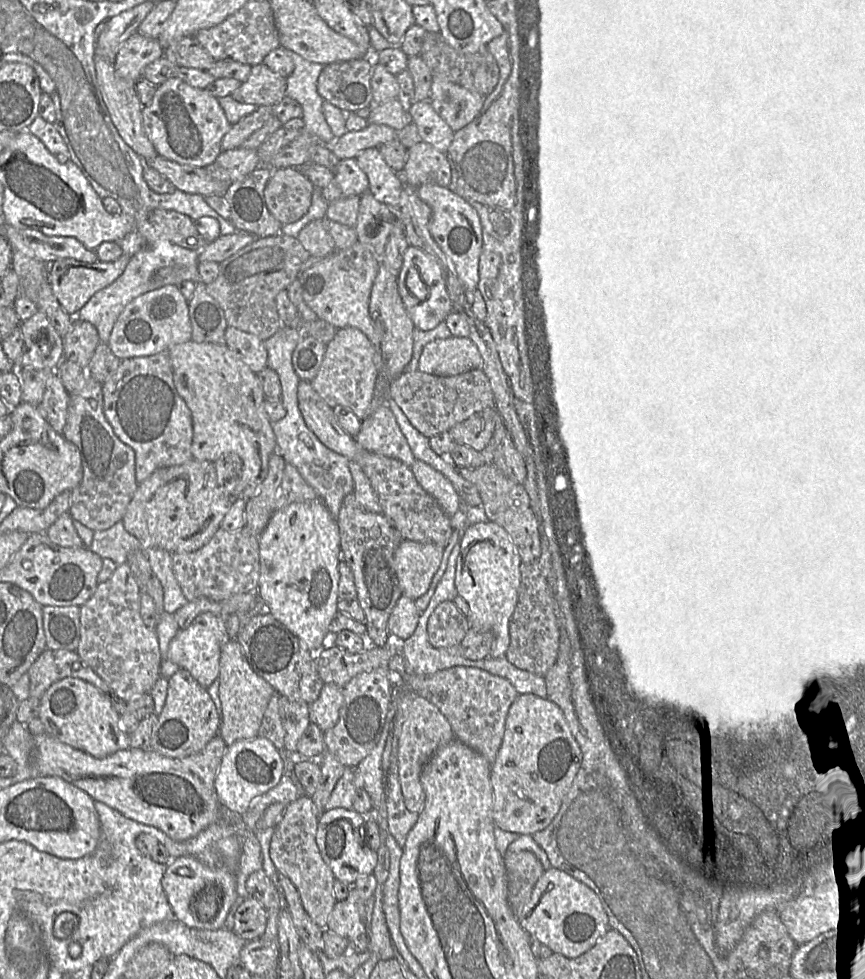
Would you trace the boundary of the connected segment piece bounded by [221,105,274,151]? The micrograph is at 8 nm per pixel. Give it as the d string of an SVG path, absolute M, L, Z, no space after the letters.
M259 106L252 113L231 125L221 141L222 151L240 148L243 142L274 116L274 106Z

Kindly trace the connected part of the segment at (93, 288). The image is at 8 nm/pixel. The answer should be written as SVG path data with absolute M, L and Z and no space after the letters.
M123 254L113 262L96 260L93 263L86 263L76 259L59 259L49 263L48 280L52 292L63 309L69 315L75 316L96 292L109 286L123 273L130 258Z

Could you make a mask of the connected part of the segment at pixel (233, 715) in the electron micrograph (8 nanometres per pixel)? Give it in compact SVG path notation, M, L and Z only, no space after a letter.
M236 638L228 639L221 649L218 680L222 706L218 735L227 746L238 740L258 736L268 702L277 693L268 682L252 670Z

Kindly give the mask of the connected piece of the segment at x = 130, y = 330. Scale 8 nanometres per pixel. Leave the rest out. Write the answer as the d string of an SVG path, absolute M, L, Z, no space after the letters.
M172 284L136 297L125 306L112 329L107 343L112 353L121 360L151 356L192 340L188 302L178 286Z

